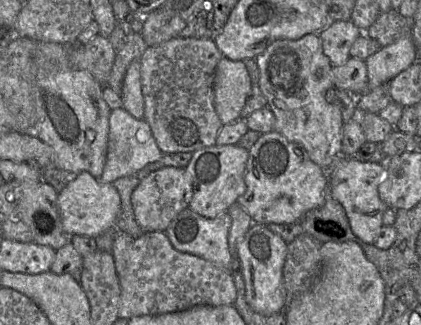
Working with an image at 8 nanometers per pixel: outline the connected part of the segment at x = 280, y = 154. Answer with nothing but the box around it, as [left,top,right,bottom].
[237,131,328,224]

